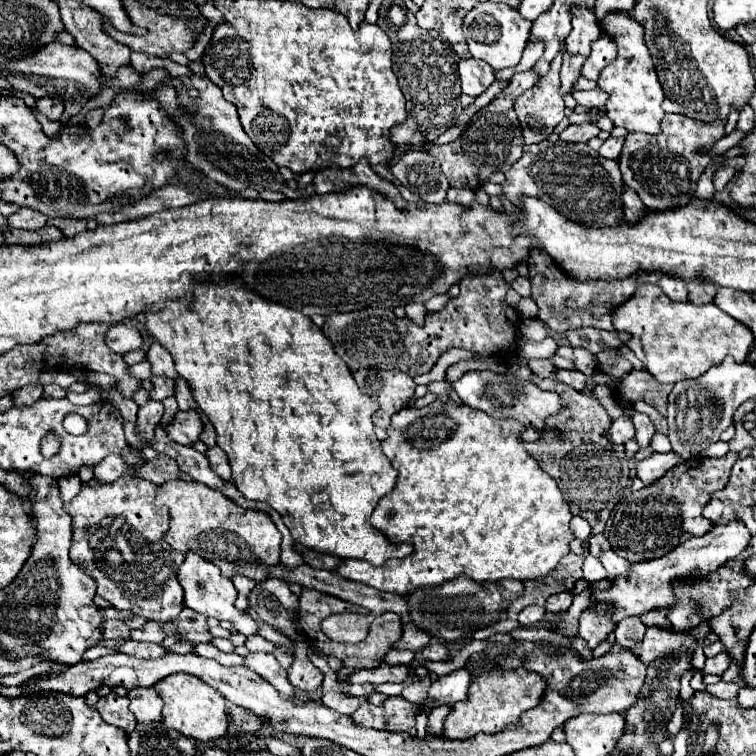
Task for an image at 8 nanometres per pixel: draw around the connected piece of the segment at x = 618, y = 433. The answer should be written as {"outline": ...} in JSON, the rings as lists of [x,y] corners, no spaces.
{"outline":[[[618,417],[614,419],[610,431],[608,431],[608,439],[616,445],[624,445],[634,437],[634,425],[630,417]]]}

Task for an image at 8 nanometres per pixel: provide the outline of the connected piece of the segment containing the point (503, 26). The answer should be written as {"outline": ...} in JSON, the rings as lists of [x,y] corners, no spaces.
{"outline":[[[478,3],[464,19],[464,35],[474,59],[486,61],[494,71],[516,67],[520,63],[522,51],[530,39],[530,21],[522,19],[522,15],[502,3]]]}

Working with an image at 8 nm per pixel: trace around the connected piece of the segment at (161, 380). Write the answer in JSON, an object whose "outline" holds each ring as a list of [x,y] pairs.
{"outline":[[[150,375],[150,381],[152,381],[152,393],[150,393],[150,399],[154,401],[162,401],[164,397],[170,397],[174,393],[172,389],[172,379],[168,377],[154,377]]]}

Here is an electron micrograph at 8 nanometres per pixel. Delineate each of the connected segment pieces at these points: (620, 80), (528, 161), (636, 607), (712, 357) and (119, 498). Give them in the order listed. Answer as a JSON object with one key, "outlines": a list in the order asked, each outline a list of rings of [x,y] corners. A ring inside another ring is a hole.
{"outlines":[[[[630,13],[608,15],[604,25],[606,25],[604,27],[606,33],[618,45],[618,59],[612,65],[608,65],[598,79],[598,87],[610,93],[606,103],[606,115],[612,119],[616,127],[624,127],[626,131],[642,131],[642,133],[658,135],[660,121],[664,117],[664,111],[660,107],[664,101],[664,91],[656,77],[648,47],[644,43],[644,35],[642,35],[644,29],[638,21],[630,17]]],[[[542,141],[540,145],[524,145],[524,153],[520,161],[516,161],[506,171],[504,197],[512,205],[520,205],[522,195],[540,197],[562,215],[572,221],[590,225],[590,227],[610,227],[618,225],[622,219],[622,175],[618,169],[618,161],[610,161],[600,157],[586,143],[566,143],[566,141]]],[[[730,521],[728,525],[716,525],[706,535],[684,541],[664,557],[658,557],[654,561],[638,561],[630,565],[630,573],[626,577],[616,577],[612,581],[612,587],[608,591],[594,591],[590,595],[588,609],[594,609],[596,605],[610,605],[612,607],[612,621],[618,623],[624,617],[630,615],[642,615],[652,609],[666,609],[674,605],[674,589],[676,581],[690,577],[694,571],[702,571],[704,575],[724,565],[728,559],[738,557],[750,541],[750,533],[744,527],[742,521]]],[[[652,283],[638,285],[636,293],[614,309],[612,325],[616,331],[630,335],[624,345],[644,363],[644,369],[652,373],[658,383],[676,383],[700,377],[710,367],[718,365],[726,355],[732,355],[736,361],[746,361],[754,343],[750,329],[720,311],[714,303],[676,303]]],[[[130,473],[118,477],[112,483],[100,483],[98,479],[92,479],[82,483],[82,491],[70,503],[66,503],[64,509],[72,515],[74,545],[70,547],[70,559],[96,581],[98,595],[110,601],[118,611],[132,611],[134,615],[140,615],[148,621],[170,621],[170,617],[176,617],[184,607],[184,593],[176,579],[176,571],[182,565],[184,555],[164,539],[170,515],[166,507],[158,507],[154,503],[156,489],[158,485]]]]}

